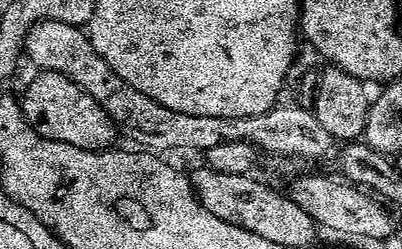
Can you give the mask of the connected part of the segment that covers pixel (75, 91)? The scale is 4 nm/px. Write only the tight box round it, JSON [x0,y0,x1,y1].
[20,71,119,151]

